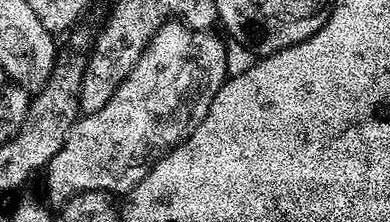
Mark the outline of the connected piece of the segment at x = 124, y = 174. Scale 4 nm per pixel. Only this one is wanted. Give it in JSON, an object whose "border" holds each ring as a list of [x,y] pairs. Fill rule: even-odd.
{"border":[[[169,21],[163,23],[163,25],[158,28],[154,33],[154,37],[146,45],[142,57],[138,57],[138,61],[134,65],[132,72],[122,81],[122,85],[118,85],[114,97],[110,97],[110,101],[108,101],[106,105],[102,105],[102,109],[98,109],[98,113],[90,113],[89,115],[81,114],[80,118],[76,120],[76,123],[70,129],[70,133],[62,145],[62,149],[58,149],[58,153],[54,153],[54,157],[48,162],[42,178],[44,178],[45,191],[43,194],[46,196],[49,204],[59,205],[83,191],[127,193],[132,190],[134,185],[138,185],[138,181],[142,181],[146,177],[146,173],[152,171],[152,166],[155,165],[167,151],[174,150],[178,144],[184,143],[191,137],[194,133],[194,129],[198,129],[198,125],[202,125],[202,121],[206,117],[206,113],[210,109],[210,105],[214,101],[218,89],[230,75],[227,69],[226,49],[224,48],[225,40],[221,38],[221,36],[219,39],[219,37],[215,35],[216,33],[217,32],[212,29],[189,27],[188,24],[183,21]]]}

